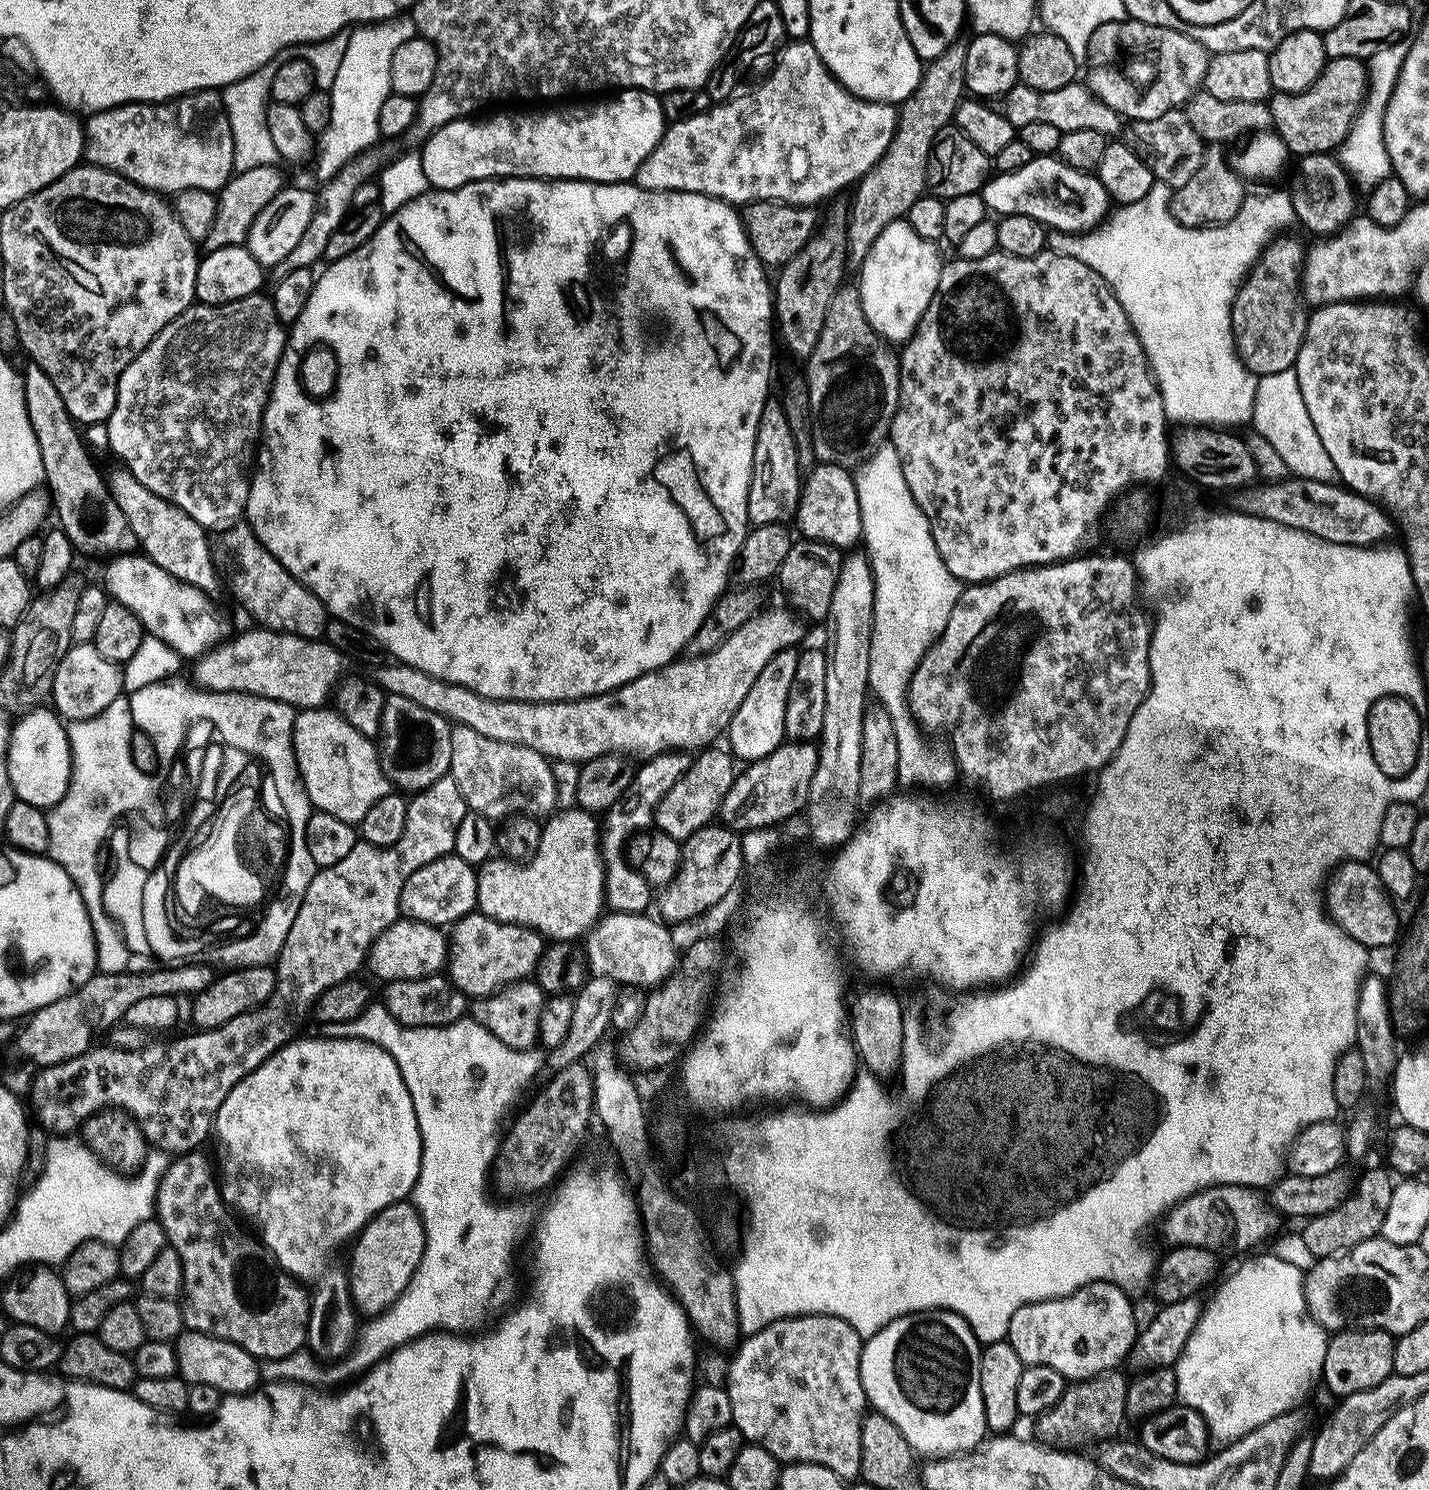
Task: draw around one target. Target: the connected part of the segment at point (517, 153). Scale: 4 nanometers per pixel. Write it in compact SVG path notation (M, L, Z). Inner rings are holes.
M626 88L615 93L613 100L608 100L605 104L600 104L597 108L592 108L589 112L583 112L580 108L556 108L553 112L504 112L501 116L492 116L489 120L476 120L480 118L465 118L455 120L446 126L439 128L437 132L432 133L427 140L423 141L422 148L424 152L419 153L420 165L426 174L429 185L433 189L441 188L461 188L471 180L490 180L493 178L539 178L542 180L590 180L593 184L618 184L628 182L635 177L639 170L641 162L647 158L658 146L662 138L666 121L662 114L660 105L660 96L655 92L644 92L641 88Z

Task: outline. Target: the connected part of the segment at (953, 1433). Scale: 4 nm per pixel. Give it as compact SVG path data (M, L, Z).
M933 1308L900 1316L863 1341L860 1381L867 1403L890 1418L921 1457L967 1454L985 1439L988 1427L980 1385L981 1351L980 1341L957 1312Z

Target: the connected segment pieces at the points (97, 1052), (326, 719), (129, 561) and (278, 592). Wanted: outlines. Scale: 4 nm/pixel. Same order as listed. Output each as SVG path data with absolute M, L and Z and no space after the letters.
M449 774L441 780L423 788L408 800L406 810L406 830L402 830L402 838L389 848L379 848L373 844L358 842L342 862L334 862L334 866L321 868L310 882L302 902L298 906L298 914L294 914L294 922L290 925L290 934L286 934L286 942L278 946L278 955L274 961L276 970L275 998L269 999L250 1012L243 1012L230 1022L217 1028L193 1031L193 1036L180 1036L169 1044L148 1044L145 1048L99 1048L93 1046L78 1058L70 1058L62 1062L72 1070L72 1074L88 1074L84 1080L84 1098L80 1094L78 1102L72 1108L64 1108L62 1116L62 1134L72 1134L81 1127L84 1121L95 1112L119 1110L127 1112L136 1125L142 1130L145 1140L153 1149L161 1148L171 1154L183 1154L201 1147L200 1143L213 1131L216 1115L226 1102L230 1090L242 1079L249 1076L262 1062L271 1058L283 1044L288 1043L288 1008L292 1012L300 1012L309 1007L322 994L322 990L330 990L343 980L351 980L357 975L359 968L365 967L368 951L372 943L379 938L400 916L400 895L402 886L406 886L406 878L414 874L426 862L434 862L443 856L451 856L456 851L456 835L458 826L462 826L462 818L469 812L468 803L462 798L462 790Z
M331 707L305 708L297 715L292 749L296 751L299 779L315 811L334 814L334 818L356 826L378 798L389 795L390 785L380 765L377 745Z
M122 554L109 564L112 565L105 570L104 581L102 581L109 597L115 603L122 604L132 611L144 624L145 633L156 637L161 645L169 644L180 656L199 658L221 639L220 628L216 625L216 608L208 604L209 593L175 580L170 574L166 574L166 570L162 570L162 566L158 566L143 554Z
M232 522L211 533L208 550L212 566L219 583L228 587L228 592L253 616L255 623L273 632L289 632L295 636L304 636L307 640L323 637L326 623L326 609L322 601L310 589L304 587L296 577L291 576L279 562L267 552L262 542L244 522Z

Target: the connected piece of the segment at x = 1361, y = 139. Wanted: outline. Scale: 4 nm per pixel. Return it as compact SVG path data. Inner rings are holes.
M1407 39L1390 42L1390 46L1382 46L1382 50L1378 50L1378 54L1368 57L1366 61L1368 73L1366 99L1356 120L1352 123L1352 129L1349 130L1344 143L1338 149L1338 159L1357 189L1372 188L1379 180L1392 172L1392 163L1384 145L1384 111L1392 96L1398 74L1402 70L1402 62L1406 62L1408 46Z

